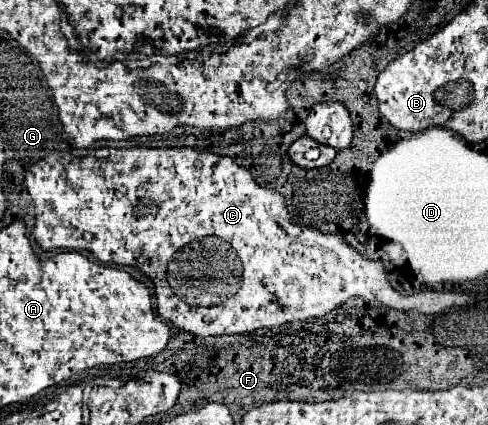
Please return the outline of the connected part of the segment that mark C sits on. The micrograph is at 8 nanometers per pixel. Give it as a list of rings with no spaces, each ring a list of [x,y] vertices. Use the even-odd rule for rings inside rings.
[[[130,148],[112,150],[108,158],[76,158],[68,152],[58,152],[42,158],[28,170],[26,188],[36,208],[32,236],[42,252],[58,248],[88,250],[102,264],[138,268],[154,284],[160,318],[194,336],[246,334],[256,328],[326,316],[352,296],[362,296],[372,306],[384,304],[386,308],[418,310],[422,314],[436,314],[454,304],[472,302],[470,296],[454,292],[398,294],[390,286],[382,262],[364,260],[340,234],[324,236],[320,230],[302,225],[302,232],[292,240],[274,222],[291,219],[282,194],[258,186],[252,174],[234,164],[232,158],[210,154],[208,150]],[[84,234],[92,234],[92,240]]]

